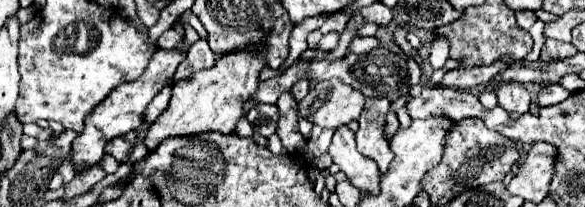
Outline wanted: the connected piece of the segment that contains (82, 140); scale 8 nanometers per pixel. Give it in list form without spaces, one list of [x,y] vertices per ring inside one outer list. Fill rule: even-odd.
[[[156,50],[150,58],[150,64],[148,68],[144,70],[144,74],[136,80],[136,82],[126,82],[126,84],[120,84],[118,88],[114,88],[104,100],[102,104],[98,104],[88,120],[84,120],[84,130],[74,138],[72,142],[72,154],[70,154],[70,162],[74,166],[74,170],[80,170],[80,168],[90,168],[94,164],[98,164],[104,156],[104,146],[108,140],[116,138],[116,136],[122,136],[122,134],[128,134],[132,130],[136,130],[138,126],[142,126],[142,114],[146,110],[146,106],[152,102],[152,98],[166,86],[166,80],[174,76],[178,64],[184,60],[186,54],[182,54],[182,50]]]

